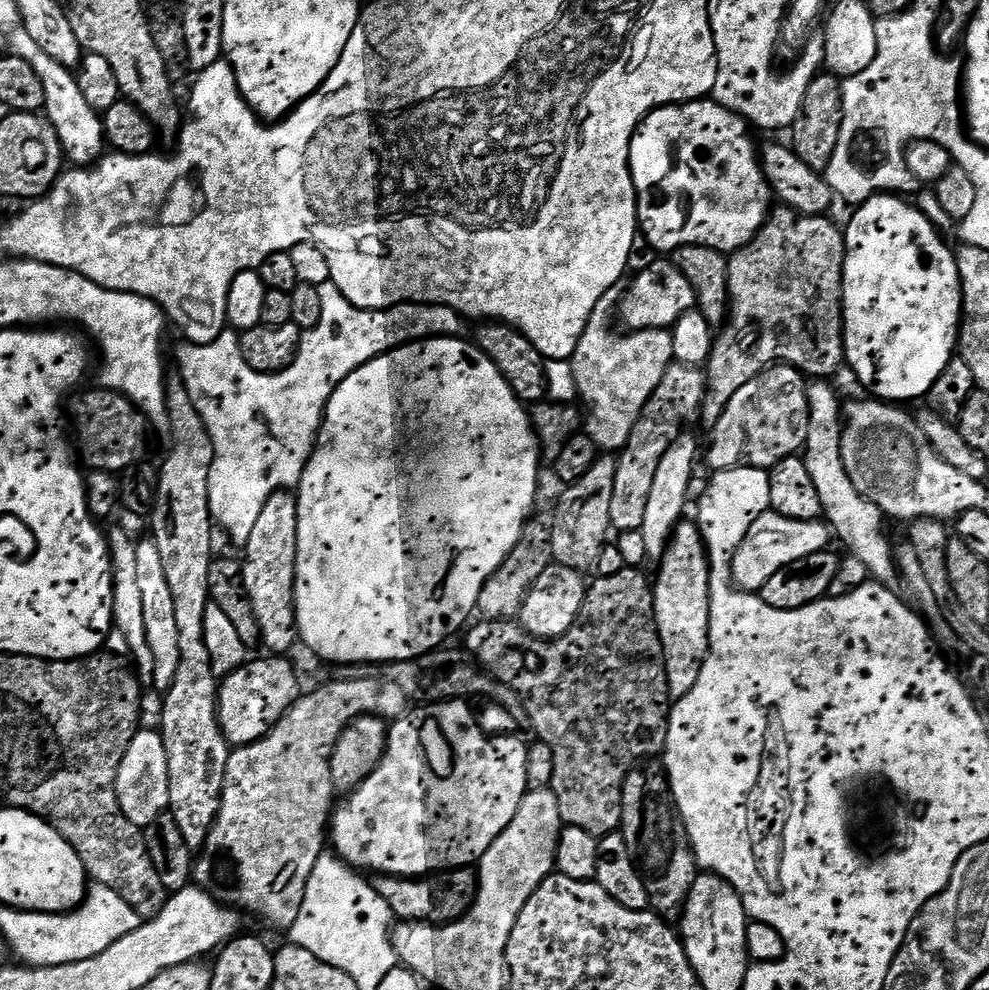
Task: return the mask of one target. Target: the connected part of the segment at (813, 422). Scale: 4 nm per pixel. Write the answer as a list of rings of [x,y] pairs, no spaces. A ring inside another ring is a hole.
[[[812,382],[808,384],[808,437],[806,438],[806,442],[804,443],[802,449],[802,458],[806,462],[806,470],[810,470],[810,479],[814,481],[814,486],[818,490],[818,498],[822,498],[822,510],[824,511],[823,519],[827,521],[830,525],[831,531],[833,533],[836,532],[840,535],[840,540],[845,544],[847,551],[851,553],[851,555],[858,557],[862,560],[863,565],[866,566],[866,570],[868,571],[869,577],[877,584],[886,584],[889,586],[895,585],[895,580],[897,583],[898,580],[898,565],[894,559],[894,544],[891,544],[888,541],[888,532],[884,529],[884,523],[886,523],[886,517],[884,511],[881,510],[878,506],[874,506],[874,502],[870,502],[866,499],[865,496],[860,494],[856,487],[854,486],[854,482],[850,482],[850,474],[846,472],[846,466],[842,460],[842,438],[844,437],[844,414],[842,411],[842,403],[840,404],[840,396],[835,392],[834,389],[831,388],[831,383],[828,382]]]

